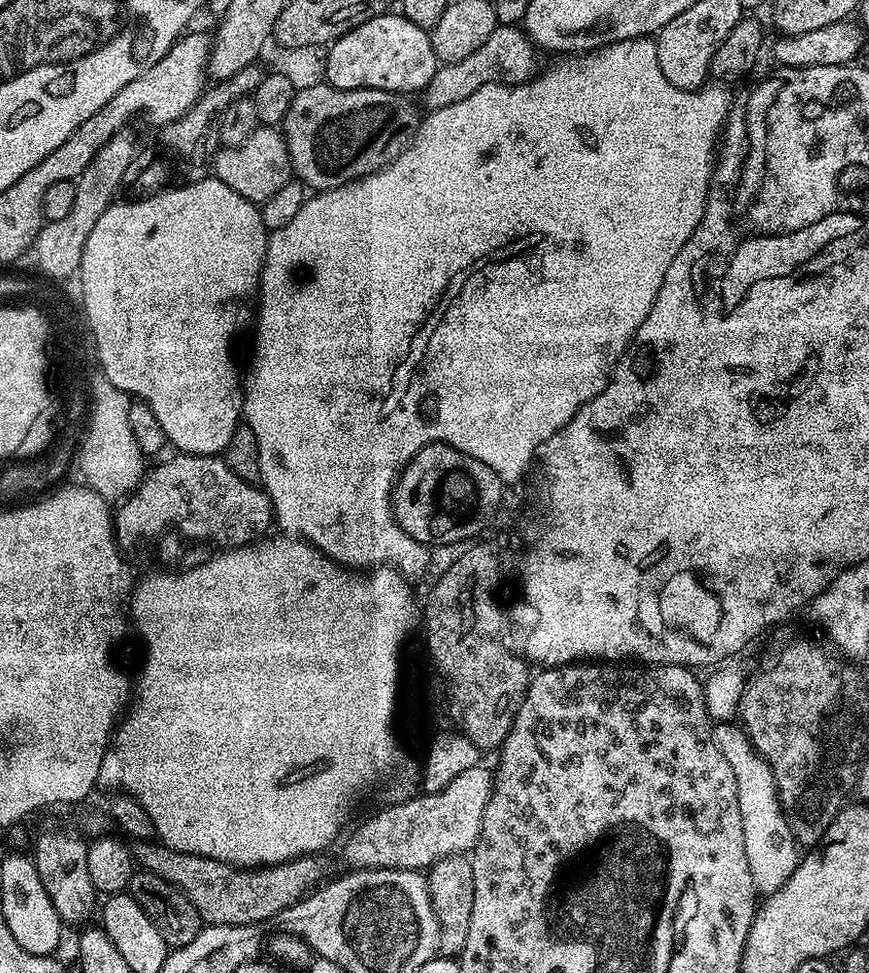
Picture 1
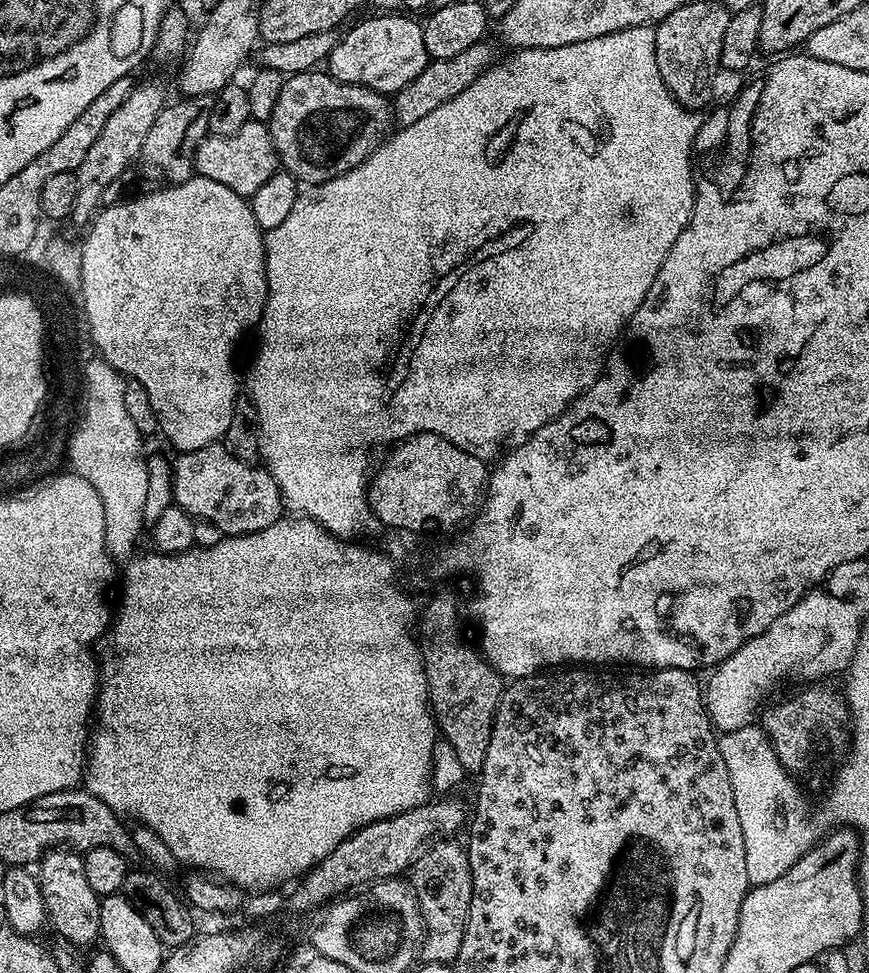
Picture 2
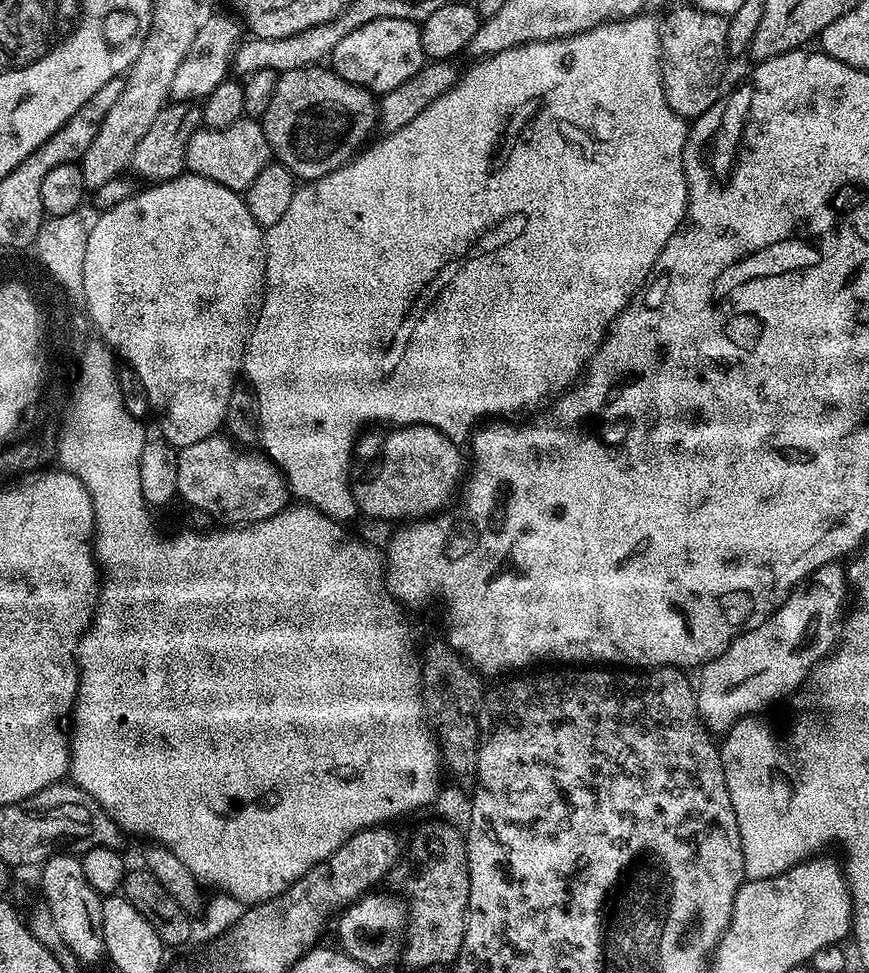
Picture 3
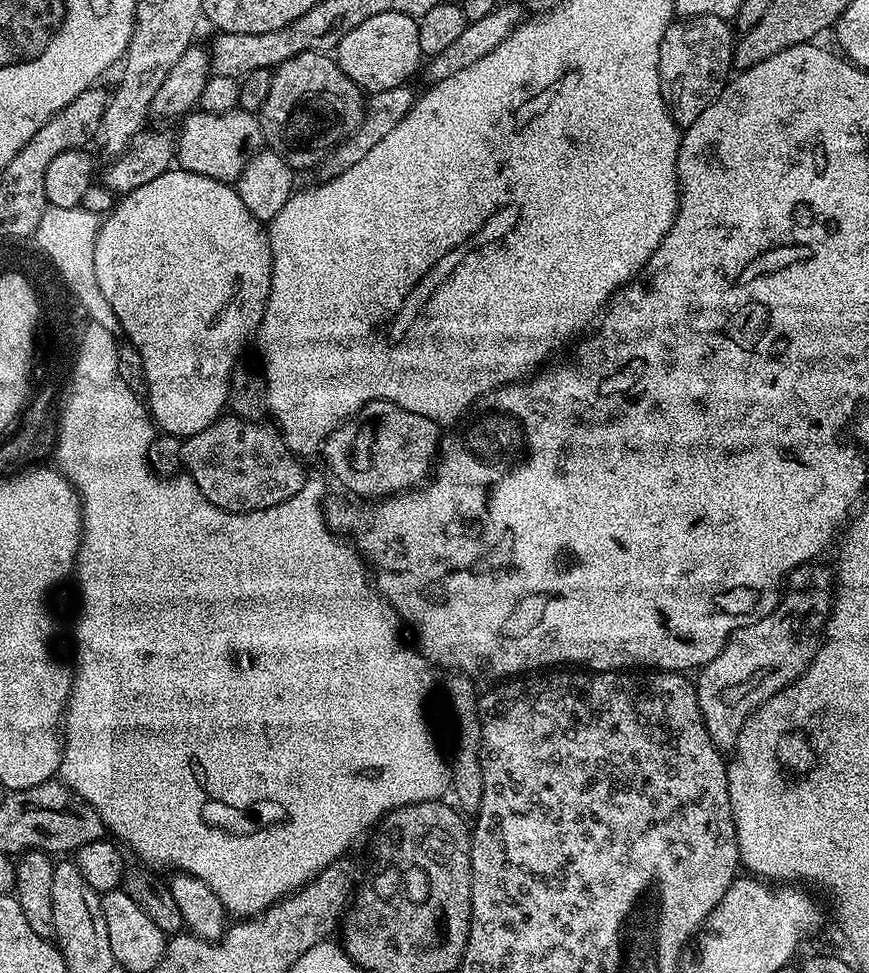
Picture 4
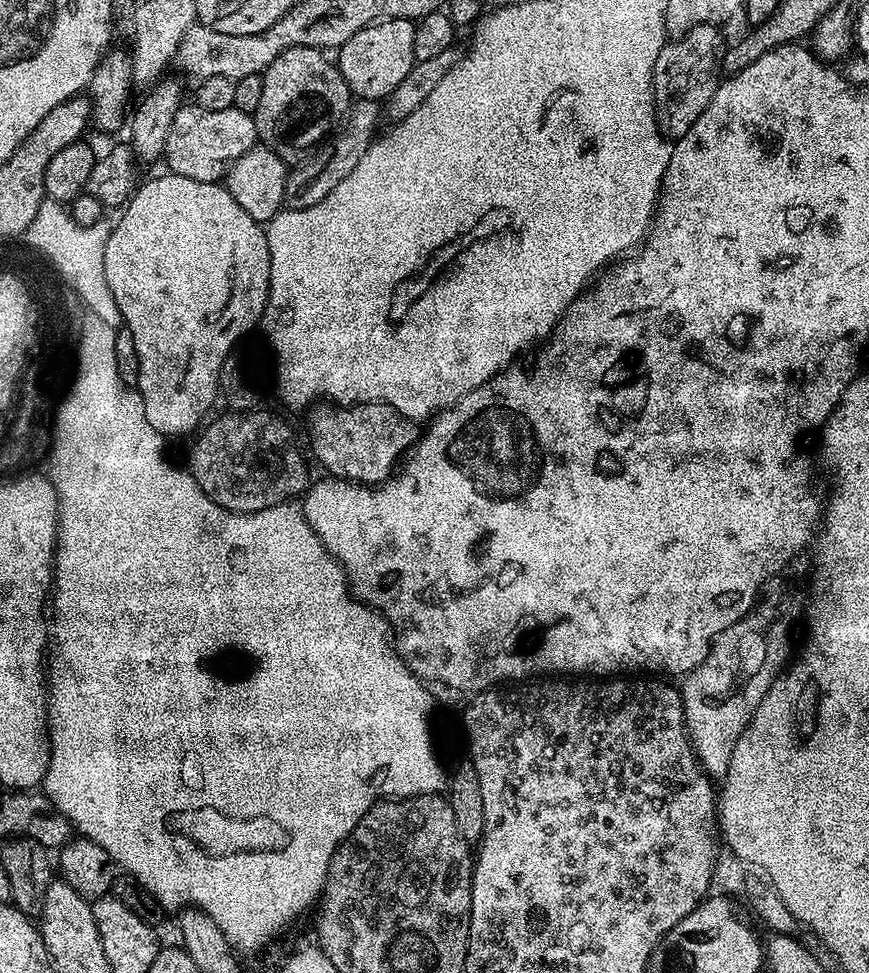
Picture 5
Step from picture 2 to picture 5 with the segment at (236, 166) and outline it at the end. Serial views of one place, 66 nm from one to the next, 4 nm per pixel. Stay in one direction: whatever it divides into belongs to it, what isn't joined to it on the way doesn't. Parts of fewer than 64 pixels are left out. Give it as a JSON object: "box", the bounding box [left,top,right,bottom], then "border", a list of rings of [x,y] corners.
{"box":[163,102,257,184],"border":[[[194,102],[185,103],[174,114],[174,126],[170,126],[170,134],[166,138],[163,159],[168,160],[167,171],[173,176],[198,182],[210,182],[211,184],[223,181],[228,174],[228,167],[246,150],[257,147],[256,121],[251,115],[237,108],[226,110],[202,110]]]}

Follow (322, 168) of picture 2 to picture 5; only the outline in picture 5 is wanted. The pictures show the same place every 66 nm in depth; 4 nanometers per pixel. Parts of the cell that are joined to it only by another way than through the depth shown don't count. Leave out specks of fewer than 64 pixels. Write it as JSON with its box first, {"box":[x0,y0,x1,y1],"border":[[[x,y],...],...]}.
{"box":[254,48,354,153],"border":[[[291,48],[278,54],[262,73],[262,98],[254,119],[256,135],[267,147],[285,153],[304,152],[311,144],[319,145],[347,117],[354,103],[353,94],[339,67],[324,56],[318,48]]]}

